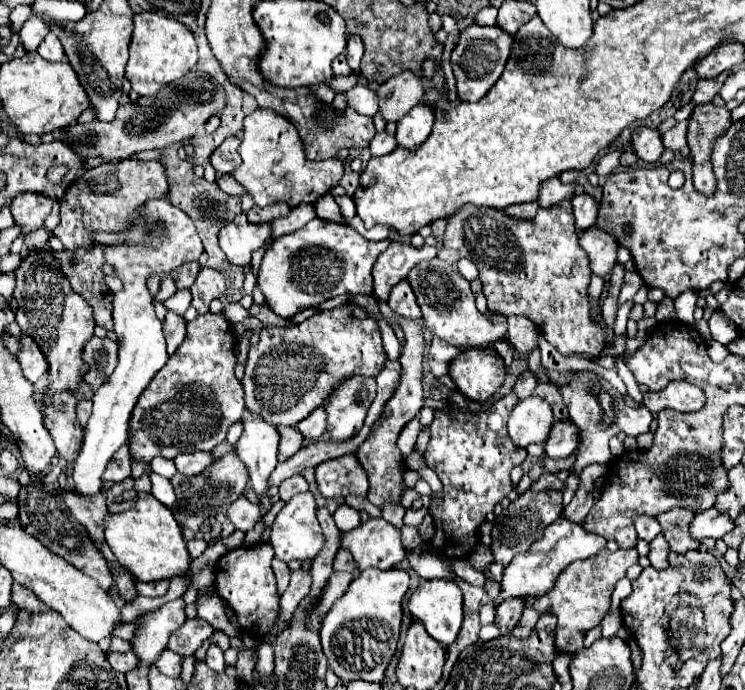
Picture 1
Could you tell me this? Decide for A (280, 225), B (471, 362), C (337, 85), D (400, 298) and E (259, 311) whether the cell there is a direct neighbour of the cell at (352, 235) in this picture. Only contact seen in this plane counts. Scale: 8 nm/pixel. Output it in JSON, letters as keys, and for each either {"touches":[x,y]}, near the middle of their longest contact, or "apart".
{"A":{"touches":[294,230]},"B":"apart","C":"apart","D":"apart","E":{"touches":[275,313]}}

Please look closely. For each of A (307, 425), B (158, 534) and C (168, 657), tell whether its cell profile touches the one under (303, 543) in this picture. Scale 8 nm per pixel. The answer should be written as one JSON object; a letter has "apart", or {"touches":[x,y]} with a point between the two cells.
{"A":"apart","B":"apart","C":"apart"}

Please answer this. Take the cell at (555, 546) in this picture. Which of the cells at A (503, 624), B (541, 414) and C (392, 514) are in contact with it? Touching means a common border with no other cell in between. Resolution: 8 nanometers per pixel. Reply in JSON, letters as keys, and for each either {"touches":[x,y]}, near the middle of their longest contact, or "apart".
{"A":{"touches":[509,598]},"B":"apart","C":"apart"}

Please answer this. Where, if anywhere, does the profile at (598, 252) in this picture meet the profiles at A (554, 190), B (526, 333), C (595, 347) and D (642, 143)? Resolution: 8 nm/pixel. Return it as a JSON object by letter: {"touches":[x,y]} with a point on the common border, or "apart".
{"A":"apart","B":"apart","C":{"touches":[586,254]},"D":"apart"}

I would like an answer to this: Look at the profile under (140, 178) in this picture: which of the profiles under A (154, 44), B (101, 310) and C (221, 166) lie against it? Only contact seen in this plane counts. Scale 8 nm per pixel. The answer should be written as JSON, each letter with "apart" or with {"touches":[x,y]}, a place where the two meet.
{"A":"apart","B":{"touches":[80,248]},"C":"apart"}

